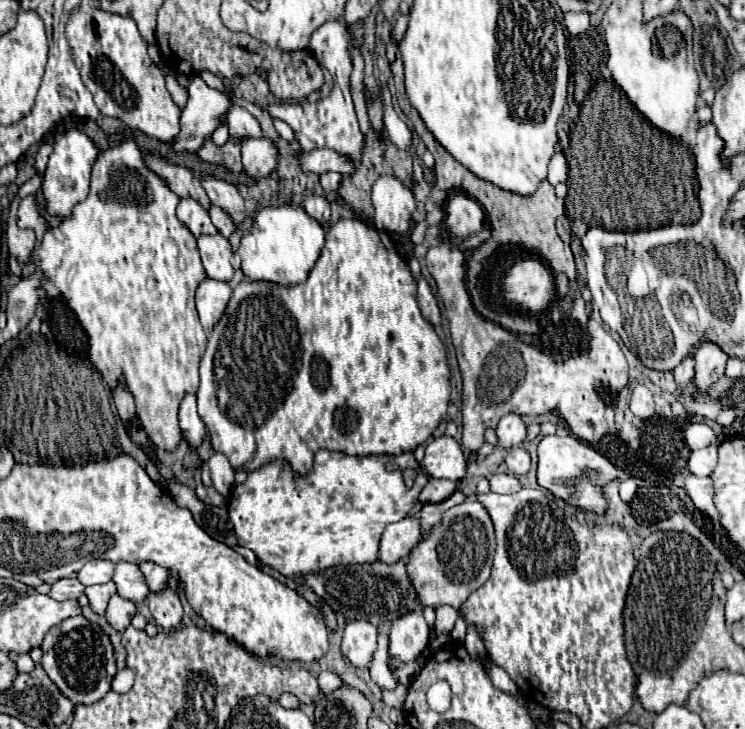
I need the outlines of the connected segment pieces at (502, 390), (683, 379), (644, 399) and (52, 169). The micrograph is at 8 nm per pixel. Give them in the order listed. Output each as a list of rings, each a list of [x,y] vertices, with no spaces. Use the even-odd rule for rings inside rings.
[[[437,245],[433,249],[429,249],[427,253],[427,269],[433,275],[435,283],[437,283],[437,291],[443,299],[445,305],[445,315],[449,319],[451,325],[451,337],[453,337],[453,345],[457,351],[457,361],[459,361],[459,369],[463,375],[463,449],[474,453],[483,445],[485,437],[485,429],[493,427],[499,423],[499,419],[507,413],[517,413],[517,415],[543,415],[549,411],[559,409],[561,403],[561,417],[567,417],[567,425],[577,429],[571,429],[573,435],[577,435],[579,439],[595,445],[601,441],[601,437],[605,437],[611,431],[609,421],[605,419],[605,411],[609,409],[609,403],[601,397],[601,391],[619,391],[627,385],[627,361],[625,355],[621,351],[621,347],[617,345],[617,341],[603,329],[602,325],[589,319],[587,323],[587,332],[589,334],[589,345],[587,350],[579,354],[579,357],[571,357],[564,362],[556,362],[537,351],[531,345],[525,345],[523,341],[519,341],[513,333],[509,333],[507,329],[503,329],[501,325],[495,325],[493,321],[483,319],[471,305],[469,293],[465,289],[465,255],[451,247],[451,245]],[[491,351],[497,353],[497,359],[491,359]]]
[[[687,357],[687,361],[681,361],[681,365],[677,365],[677,367],[673,369],[673,377],[675,377],[675,383],[677,383],[677,385],[685,387],[687,383],[691,383],[693,365],[695,365],[693,357]]]
[[[635,385],[631,391],[631,401],[629,401],[631,411],[639,417],[639,419],[649,419],[655,413],[655,401],[653,401],[653,393],[645,387],[645,385]]]
[[[69,127],[63,133],[55,135],[53,141],[53,151],[49,155],[49,163],[43,175],[41,191],[45,199],[45,213],[53,217],[69,217],[71,209],[83,201],[89,193],[89,183],[91,175],[91,165],[95,163],[99,155],[99,149],[91,137],[87,137],[83,131]]]

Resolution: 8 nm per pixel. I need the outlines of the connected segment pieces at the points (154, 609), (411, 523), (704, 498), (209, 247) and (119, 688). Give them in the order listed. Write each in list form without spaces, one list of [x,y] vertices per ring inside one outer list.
[[[169,587],[163,593],[151,593],[147,601],[157,625],[161,625],[163,629],[175,629],[181,625],[183,607],[179,597]]]
[[[405,517],[403,521],[391,523],[381,535],[379,543],[379,561],[391,565],[399,559],[406,559],[415,545],[421,541],[419,519]]]
[[[689,475],[685,479],[685,489],[687,489],[687,495],[691,497],[693,505],[707,517],[711,519],[719,519],[719,513],[713,505],[713,481],[709,477],[695,477],[695,475]]]
[[[203,235],[197,239],[197,247],[201,253],[203,267],[207,271],[209,279],[215,281],[229,281],[233,277],[233,267],[231,267],[231,245],[223,235]]]
[[[123,669],[123,671],[119,671],[119,675],[113,679],[111,689],[117,691],[117,693],[127,693],[127,691],[133,687],[133,679],[135,679],[135,673],[131,673],[131,669]]]

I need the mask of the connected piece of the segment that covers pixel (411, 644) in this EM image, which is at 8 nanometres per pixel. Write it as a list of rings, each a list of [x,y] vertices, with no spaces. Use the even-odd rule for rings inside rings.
[[[407,613],[391,623],[389,655],[401,663],[415,661],[429,643],[429,629],[423,613]]]

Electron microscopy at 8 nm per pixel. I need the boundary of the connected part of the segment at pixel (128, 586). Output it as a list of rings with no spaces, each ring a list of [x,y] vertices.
[[[117,563],[113,581],[117,585],[117,593],[133,603],[143,601],[149,595],[147,583],[143,581],[143,573],[135,563]]]

